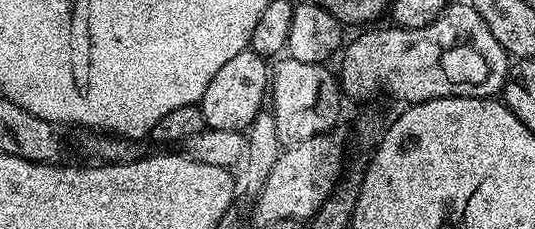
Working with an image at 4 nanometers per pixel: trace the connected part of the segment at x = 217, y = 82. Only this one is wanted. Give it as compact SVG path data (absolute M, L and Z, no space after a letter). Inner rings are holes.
M253 50L237 53L209 81L209 89L205 89L201 100L203 116L207 126L213 129L229 129L246 132L257 113L264 110L265 100L269 95L269 63L268 60Z

